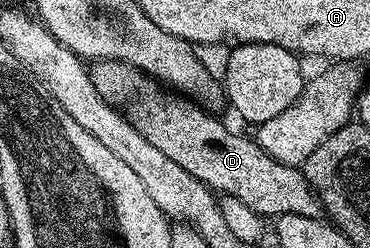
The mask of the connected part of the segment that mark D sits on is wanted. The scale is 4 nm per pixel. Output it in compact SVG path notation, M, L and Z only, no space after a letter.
M96 61L89 66L89 71L92 87L96 87L106 104L124 111L141 137L148 139L152 147L164 151L172 163L180 163L188 175L202 181L215 194L235 196L266 219L277 219L283 213L316 218L323 216L322 200L314 194L301 168L274 160L249 136L237 137L205 108L197 104L186 106L165 97L154 85L134 89L140 78L139 70L125 65L123 61Z

